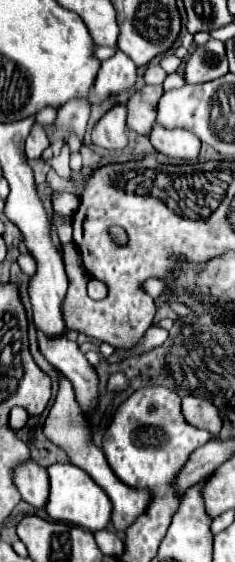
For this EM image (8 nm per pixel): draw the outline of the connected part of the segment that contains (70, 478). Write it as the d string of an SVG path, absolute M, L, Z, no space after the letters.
M54 463L52 467L48 467L48 477L50 477L50 497L46 511L52 519L84 527L92 533L108 529L114 507L108 495L102 491L102 487L96 485L90 475L86 475L80 467L72 463Z

